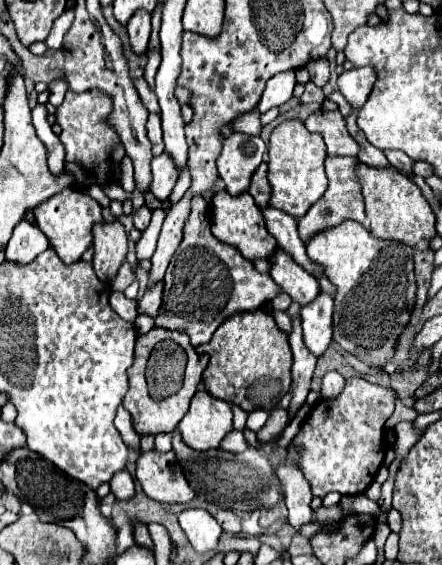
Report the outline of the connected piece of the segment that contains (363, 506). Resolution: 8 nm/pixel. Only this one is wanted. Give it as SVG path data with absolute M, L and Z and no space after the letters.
M364 494L355 496L353 508L357 514L370 514L375 518L380 513L379 505L368 499Z

